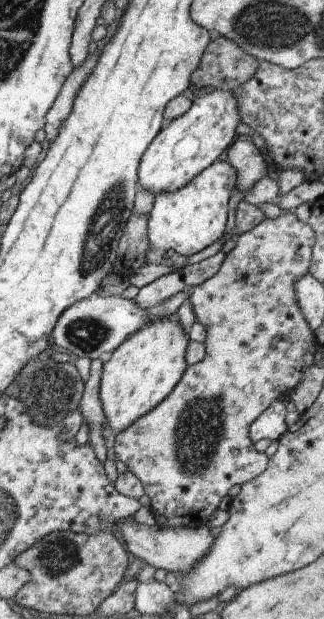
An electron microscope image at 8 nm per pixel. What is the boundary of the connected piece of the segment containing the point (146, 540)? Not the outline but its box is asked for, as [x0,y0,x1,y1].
[111,520,215,578]

